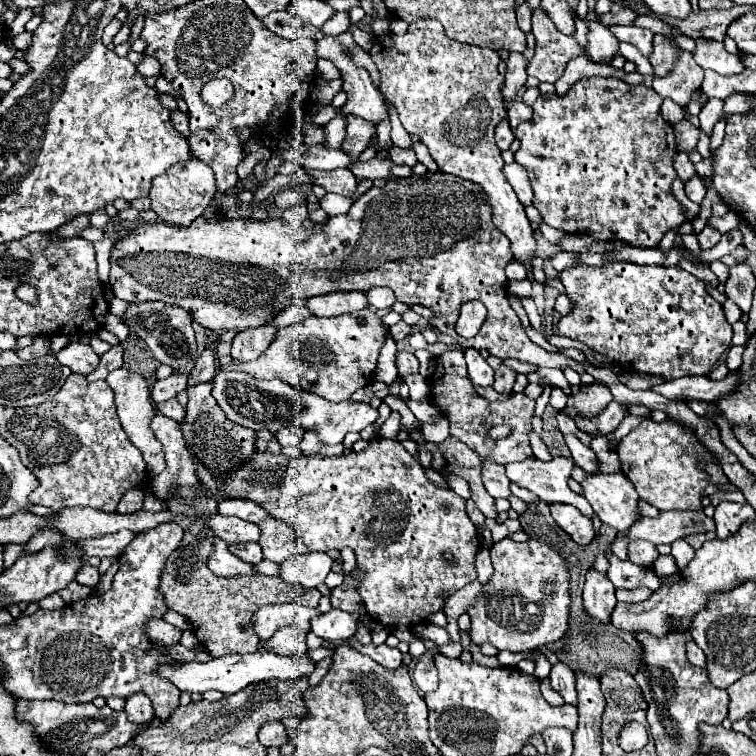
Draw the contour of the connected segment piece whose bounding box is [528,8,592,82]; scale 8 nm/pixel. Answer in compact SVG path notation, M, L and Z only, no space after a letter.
M542 8L532 14L532 32L536 36L536 54L528 64L528 76L538 78L540 82L556 82L566 64L576 56L586 56L592 60L572 36L558 32Z

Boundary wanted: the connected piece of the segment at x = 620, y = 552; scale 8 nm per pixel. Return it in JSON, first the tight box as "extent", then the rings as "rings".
{"extent":[612,530,628,560],"rings":[[[624,530],[624,532],[618,532],[616,540],[612,542],[612,552],[614,552],[618,558],[626,560],[626,552],[628,552],[628,544],[626,544],[626,530]]]}

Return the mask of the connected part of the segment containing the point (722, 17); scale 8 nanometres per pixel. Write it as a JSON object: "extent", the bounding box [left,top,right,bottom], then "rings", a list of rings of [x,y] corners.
{"extent":[660,6,740,42],"rings":[[[734,6],[730,10],[690,12],[686,18],[682,18],[682,22],[674,22],[674,18],[660,18],[660,20],[690,38],[704,36],[704,38],[712,38],[712,40],[722,42],[728,24],[734,22],[738,16],[740,16],[740,6]]]}

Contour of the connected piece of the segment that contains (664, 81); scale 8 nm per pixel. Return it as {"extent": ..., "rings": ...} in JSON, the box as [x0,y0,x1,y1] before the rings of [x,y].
{"extent":[654,52,704,106],"rings":[[[680,52],[678,62],[674,64],[672,72],[664,78],[654,78],[654,90],[662,98],[672,98],[676,104],[686,106],[702,84],[704,70],[694,62],[690,52]]]}

